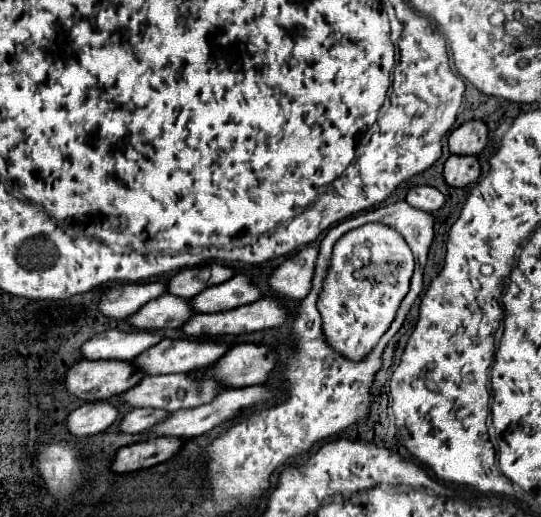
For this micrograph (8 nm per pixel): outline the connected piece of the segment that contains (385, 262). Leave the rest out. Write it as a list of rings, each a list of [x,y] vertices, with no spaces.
[[[374,223],[350,231],[348,237],[340,237],[332,249],[328,277],[322,283],[322,291],[316,303],[322,315],[322,333],[326,337],[326,343],[332,349],[336,349],[344,359],[362,361],[376,347],[380,337],[388,331],[390,323],[394,321],[396,311],[408,293],[412,271],[414,271],[412,251],[406,247],[404,239],[400,239],[400,235],[396,235],[396,231],[392,231],[390,227]]]

